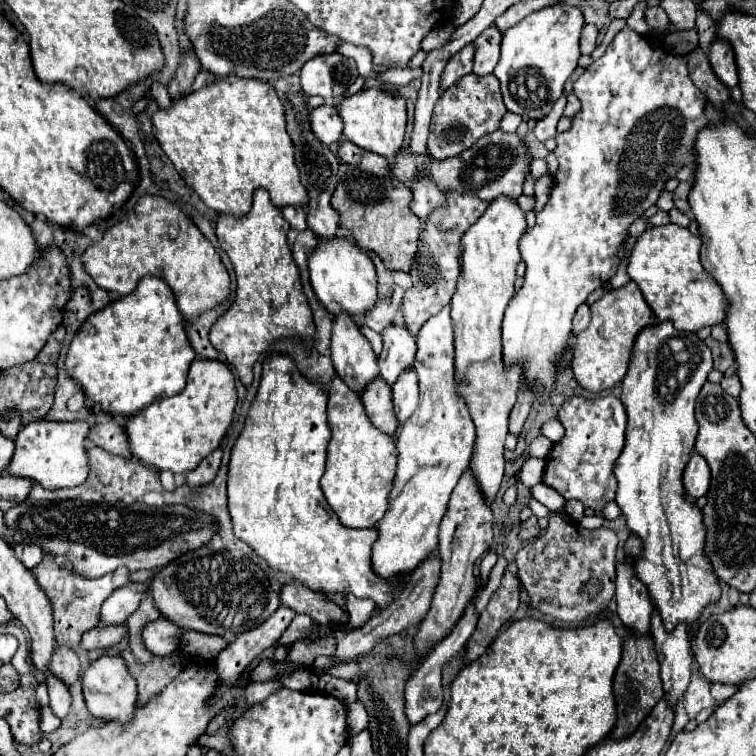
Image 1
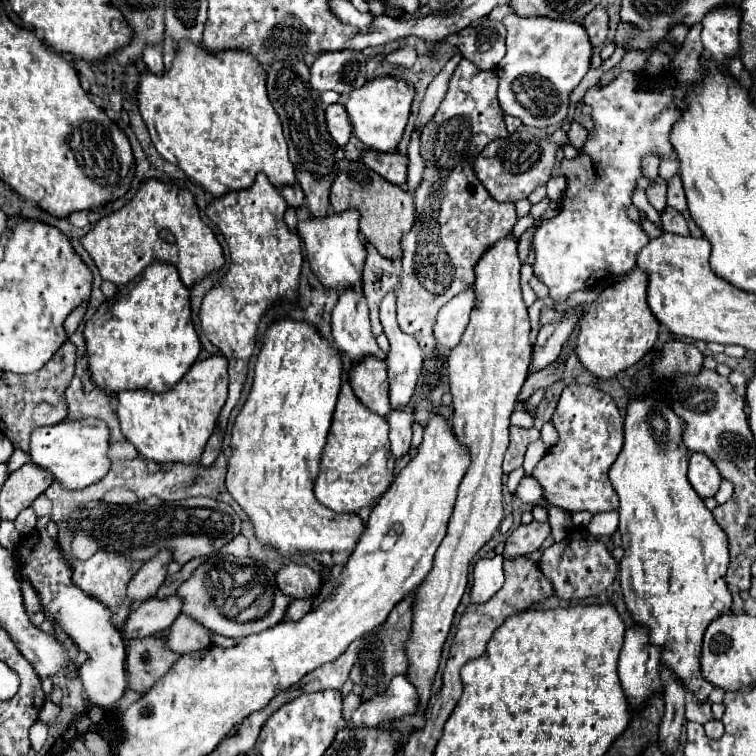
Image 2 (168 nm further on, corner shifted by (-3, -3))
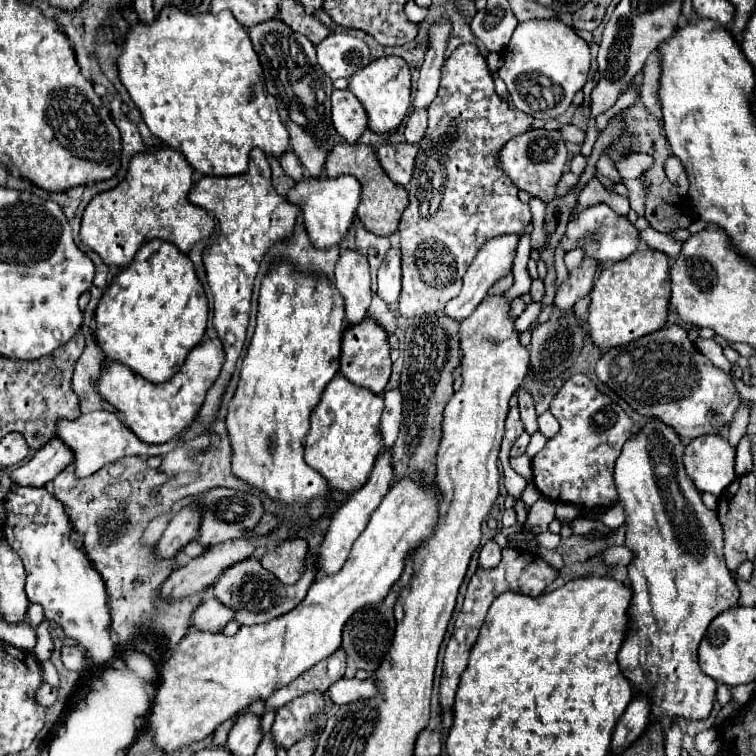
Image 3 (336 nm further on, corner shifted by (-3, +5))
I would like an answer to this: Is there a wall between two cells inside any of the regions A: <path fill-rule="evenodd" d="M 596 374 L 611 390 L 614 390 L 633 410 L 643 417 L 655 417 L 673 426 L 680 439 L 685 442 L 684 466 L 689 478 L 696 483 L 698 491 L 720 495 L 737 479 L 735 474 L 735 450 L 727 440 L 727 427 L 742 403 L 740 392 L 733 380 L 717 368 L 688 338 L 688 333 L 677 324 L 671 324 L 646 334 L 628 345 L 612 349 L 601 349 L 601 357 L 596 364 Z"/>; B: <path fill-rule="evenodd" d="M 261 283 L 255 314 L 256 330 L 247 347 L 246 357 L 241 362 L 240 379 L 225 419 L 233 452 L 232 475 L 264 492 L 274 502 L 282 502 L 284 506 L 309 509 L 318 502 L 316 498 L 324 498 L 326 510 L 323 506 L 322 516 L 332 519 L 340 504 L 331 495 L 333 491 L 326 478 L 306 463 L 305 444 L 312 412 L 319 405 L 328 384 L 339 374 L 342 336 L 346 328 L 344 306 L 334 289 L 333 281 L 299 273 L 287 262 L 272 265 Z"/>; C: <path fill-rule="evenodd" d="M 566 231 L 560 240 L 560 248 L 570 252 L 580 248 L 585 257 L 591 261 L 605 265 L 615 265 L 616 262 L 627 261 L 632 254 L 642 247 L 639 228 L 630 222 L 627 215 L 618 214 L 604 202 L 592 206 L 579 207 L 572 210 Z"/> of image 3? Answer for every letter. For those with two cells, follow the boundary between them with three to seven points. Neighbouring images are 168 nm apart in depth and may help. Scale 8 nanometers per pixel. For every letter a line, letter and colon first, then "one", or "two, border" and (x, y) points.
A: two, border (726, 437), (707, 433), (693, 437), (685, 442)
B: one
C: one

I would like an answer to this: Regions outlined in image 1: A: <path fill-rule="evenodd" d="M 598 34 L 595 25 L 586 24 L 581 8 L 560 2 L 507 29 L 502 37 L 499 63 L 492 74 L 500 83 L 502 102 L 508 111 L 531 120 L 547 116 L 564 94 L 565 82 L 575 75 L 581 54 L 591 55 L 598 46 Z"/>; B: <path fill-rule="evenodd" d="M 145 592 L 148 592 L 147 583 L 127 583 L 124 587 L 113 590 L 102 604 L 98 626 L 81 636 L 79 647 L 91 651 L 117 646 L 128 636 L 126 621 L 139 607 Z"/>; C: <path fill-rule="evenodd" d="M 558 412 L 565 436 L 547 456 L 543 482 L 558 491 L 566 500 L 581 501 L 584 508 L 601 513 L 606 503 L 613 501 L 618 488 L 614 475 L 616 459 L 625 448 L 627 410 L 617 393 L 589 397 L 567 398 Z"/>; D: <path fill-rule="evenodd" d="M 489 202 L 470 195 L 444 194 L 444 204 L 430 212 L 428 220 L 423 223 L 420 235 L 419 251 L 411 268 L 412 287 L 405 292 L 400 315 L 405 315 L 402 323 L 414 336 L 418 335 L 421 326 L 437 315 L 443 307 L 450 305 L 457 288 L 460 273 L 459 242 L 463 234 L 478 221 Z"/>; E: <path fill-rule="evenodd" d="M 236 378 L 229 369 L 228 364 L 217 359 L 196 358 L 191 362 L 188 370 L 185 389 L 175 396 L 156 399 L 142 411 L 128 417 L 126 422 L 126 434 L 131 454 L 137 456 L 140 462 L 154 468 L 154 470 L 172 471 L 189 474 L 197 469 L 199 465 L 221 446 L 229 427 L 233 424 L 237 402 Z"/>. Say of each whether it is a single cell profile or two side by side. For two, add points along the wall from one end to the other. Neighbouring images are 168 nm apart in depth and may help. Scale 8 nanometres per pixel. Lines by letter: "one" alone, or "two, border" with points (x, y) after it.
A: two, border (585, 23), (579, 34), (579, 50), (582, 53)
B: two, border (125, 624), (111, 625), (98, 626)
C: one
D: one
E: one

